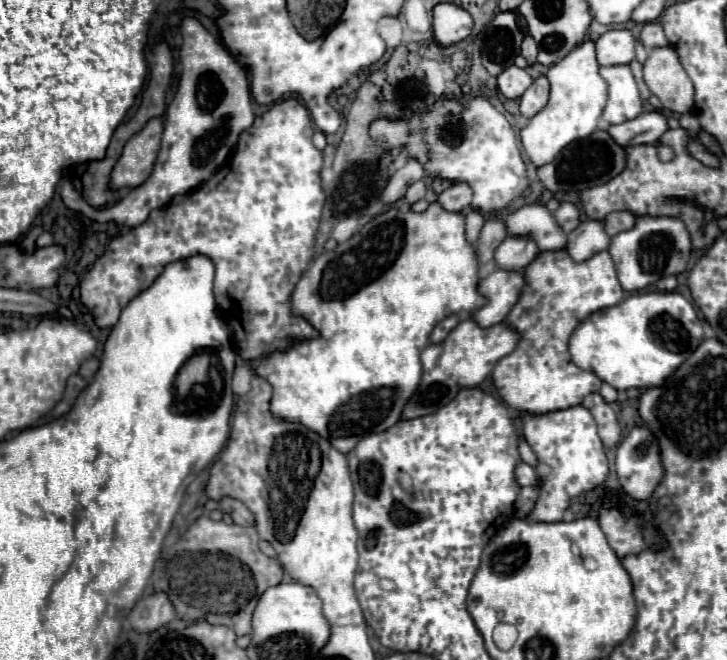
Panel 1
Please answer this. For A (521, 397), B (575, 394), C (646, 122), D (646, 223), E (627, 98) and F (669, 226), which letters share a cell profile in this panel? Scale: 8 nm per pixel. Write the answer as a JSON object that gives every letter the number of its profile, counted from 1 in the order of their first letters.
{"A":1,"B":1,"C":2,"D":3,"E":4,"F":3}

